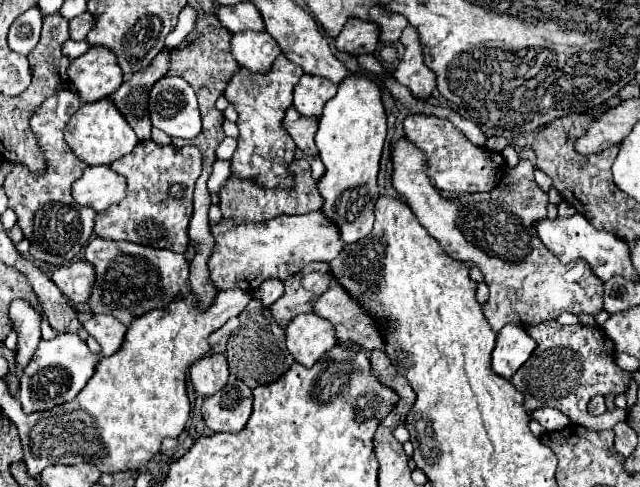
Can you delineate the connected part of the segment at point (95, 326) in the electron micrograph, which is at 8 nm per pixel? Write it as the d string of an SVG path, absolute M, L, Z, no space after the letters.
M93 315L83 321L83 327L89 331L91 337L99 341L105 357L121 349L127 331L127 327L123 327L123 323L119 323L119 319L115 319L113 315Z

